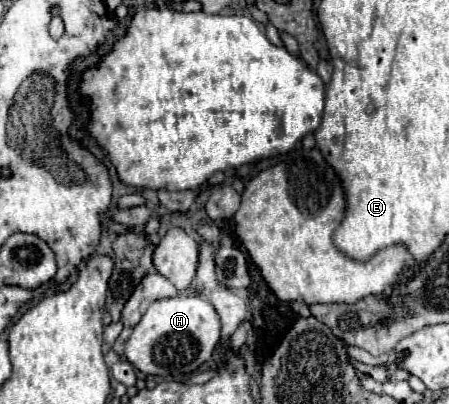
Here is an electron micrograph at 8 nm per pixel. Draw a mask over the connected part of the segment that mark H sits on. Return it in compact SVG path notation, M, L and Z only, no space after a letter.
M175 296L153 302L125 344L125 358L143 374L189 376L205 364L221 340L221 320L211 302L199 296Z

